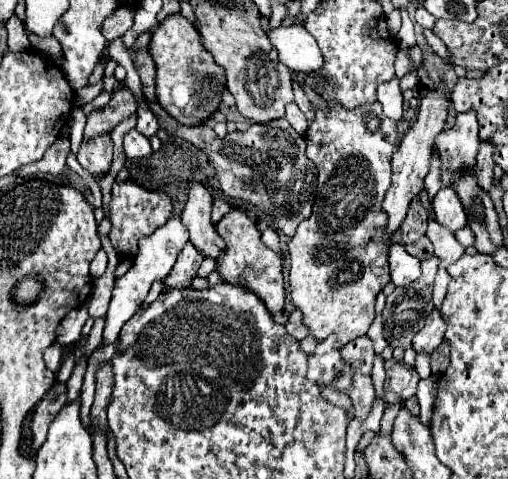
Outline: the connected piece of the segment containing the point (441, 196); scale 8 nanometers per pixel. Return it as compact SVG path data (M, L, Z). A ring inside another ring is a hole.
M443 187L435 195L435 219L449 231L459 231L467 227L467 215L463 211L463 205L455 191L451 187Z

